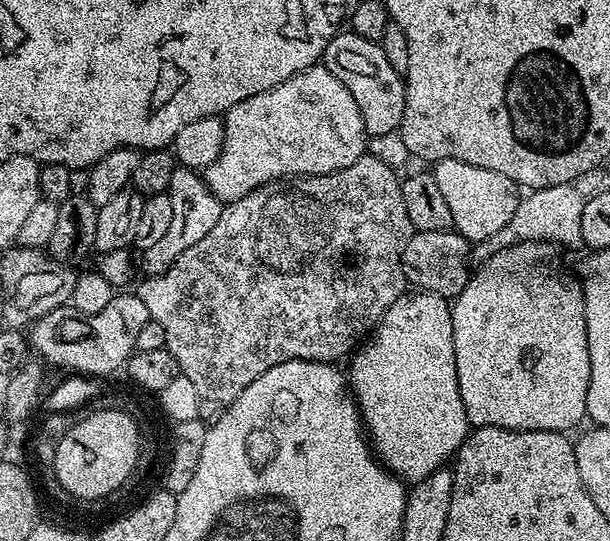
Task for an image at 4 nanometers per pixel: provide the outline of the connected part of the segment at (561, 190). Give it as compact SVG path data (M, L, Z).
M575 183L552 185L550 189L538 189L523 195L511 220L493 238L485 241L485 251L496 253L516 243L528 242L551 242L572 250L581 249L582 211L588 198L578 187Z

